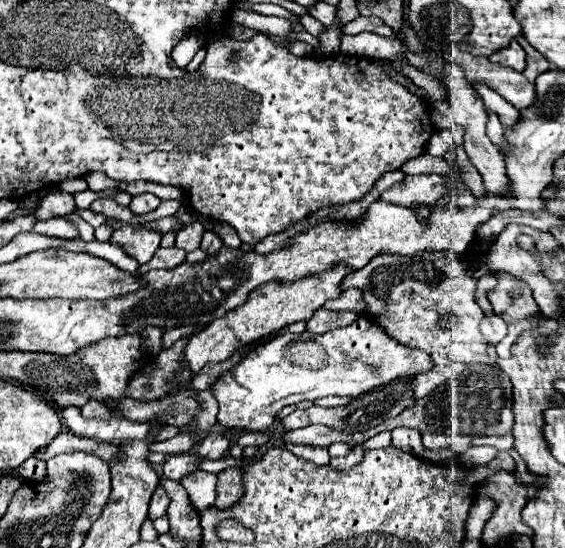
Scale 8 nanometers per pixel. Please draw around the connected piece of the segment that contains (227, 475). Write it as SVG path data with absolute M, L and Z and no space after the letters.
M232 466L226 468L218 474L218 484L216 484L216 508L228 508L232 506L240 496L242 496L242 486L240 486L242 472L240 468Z

